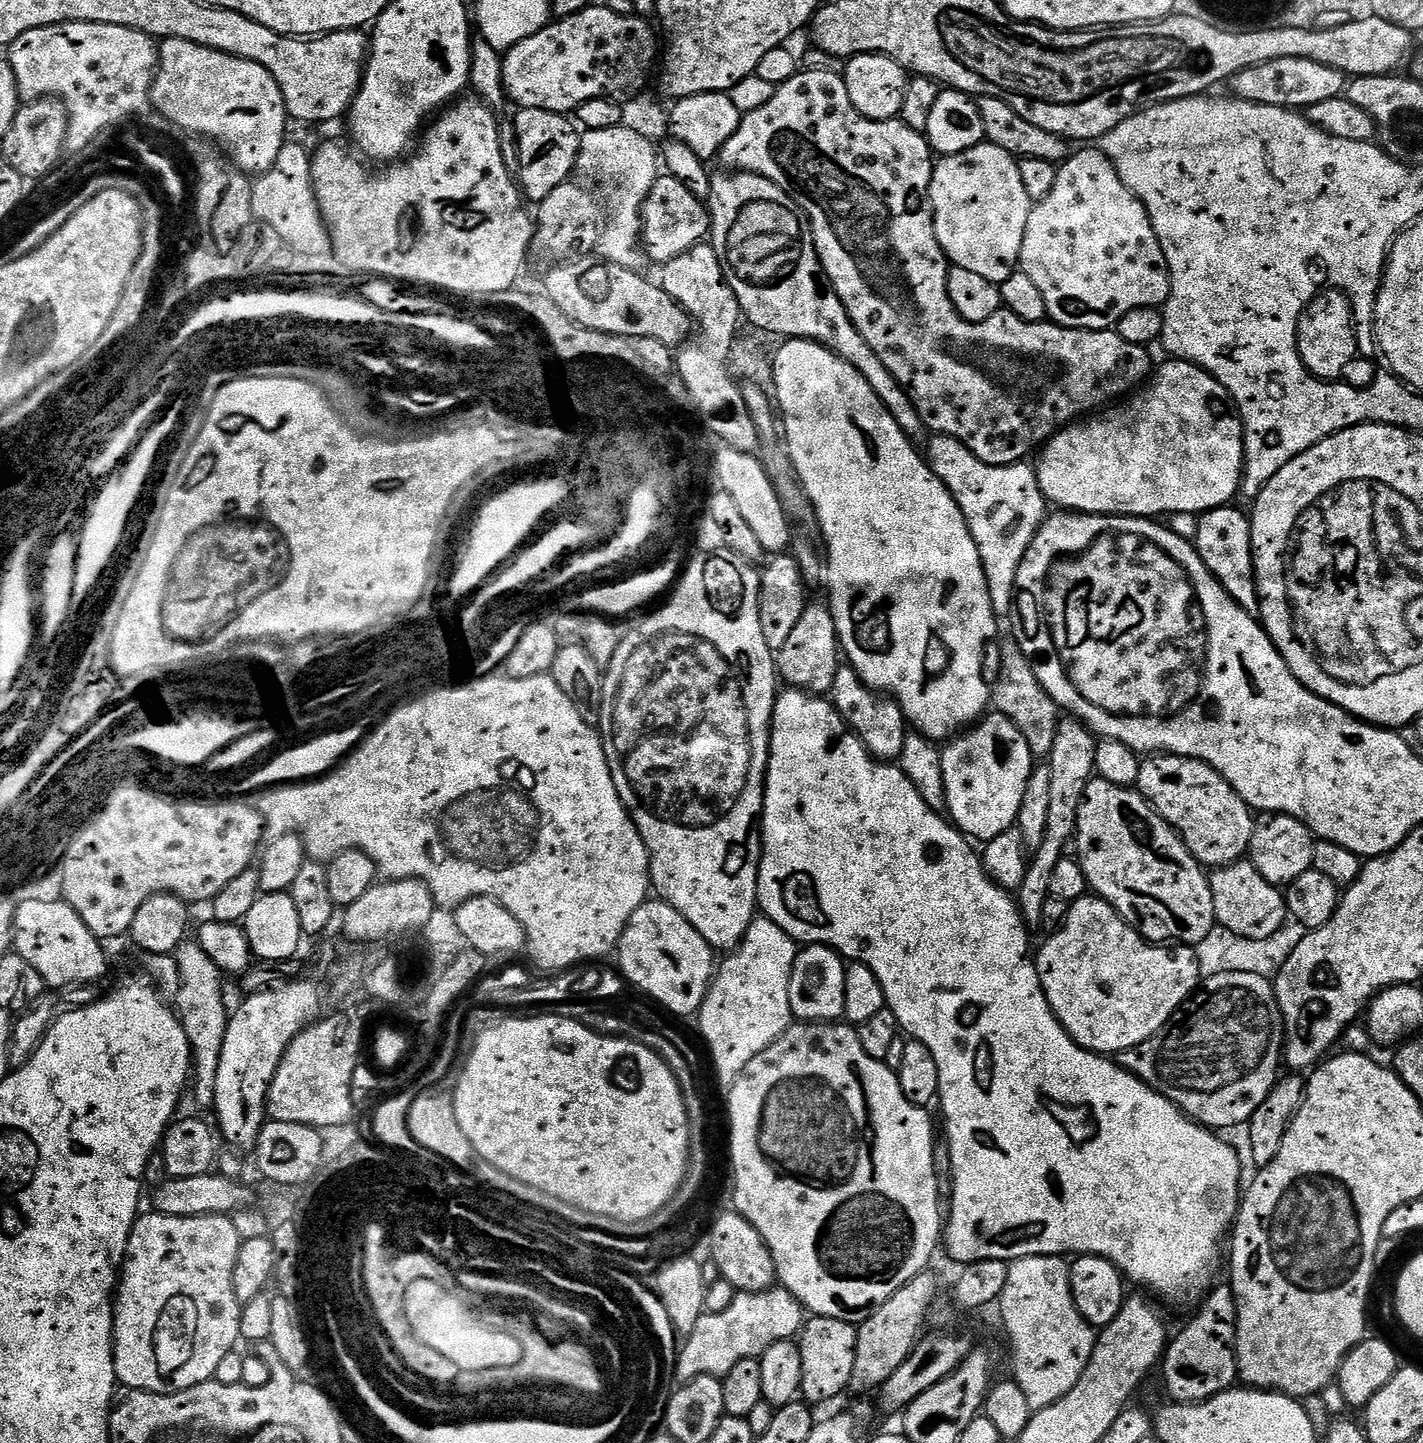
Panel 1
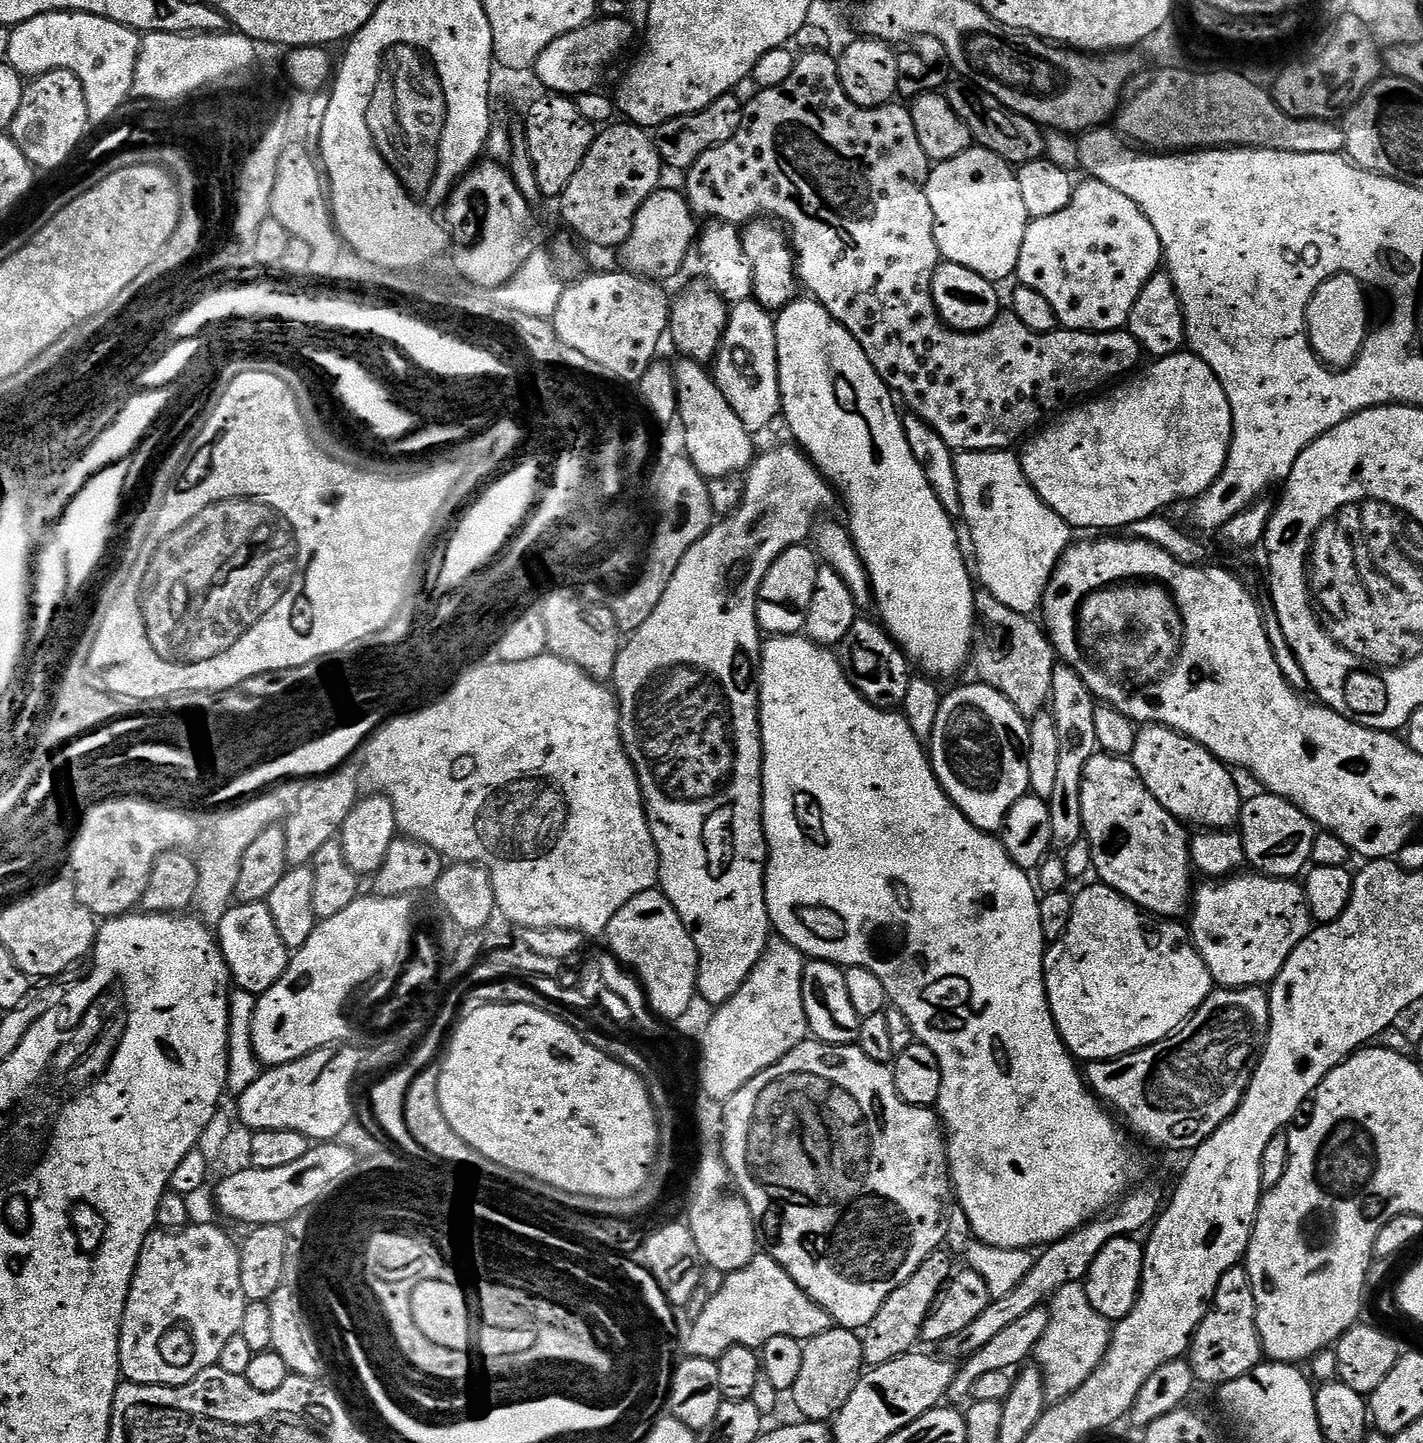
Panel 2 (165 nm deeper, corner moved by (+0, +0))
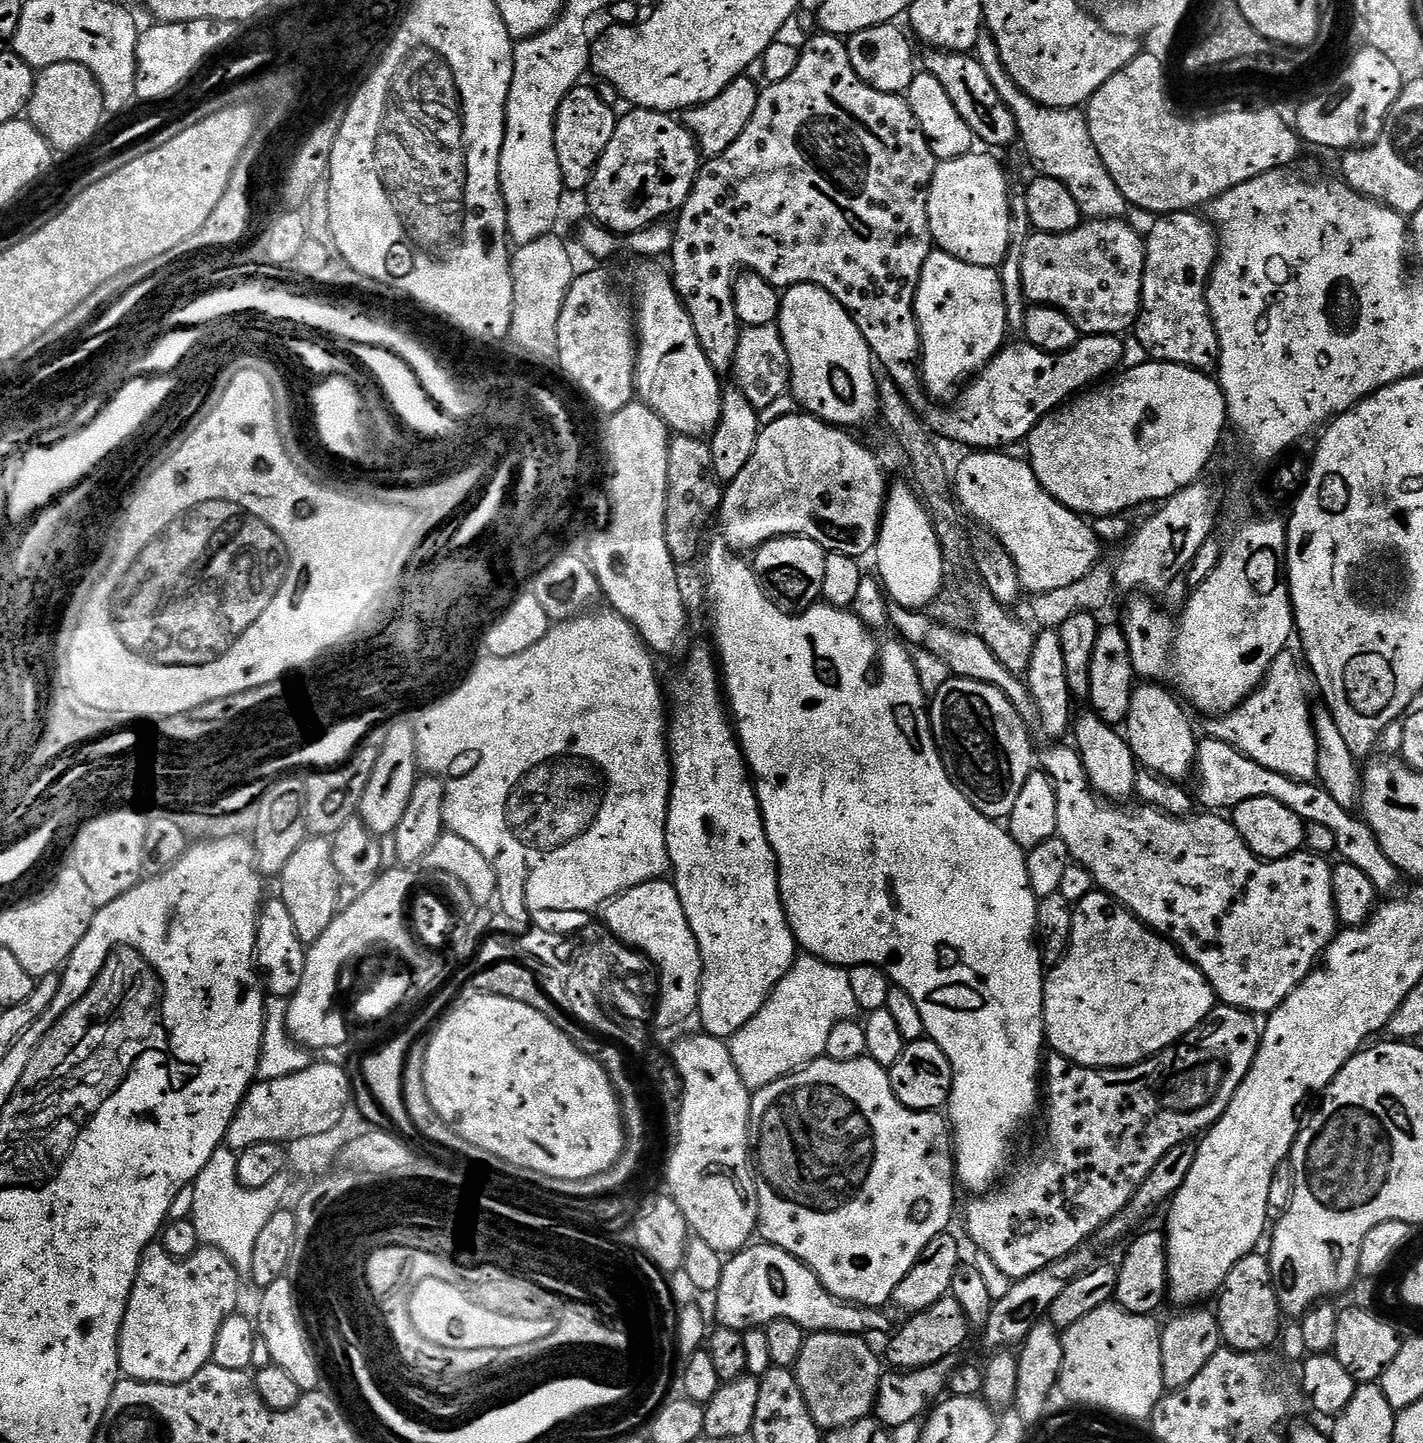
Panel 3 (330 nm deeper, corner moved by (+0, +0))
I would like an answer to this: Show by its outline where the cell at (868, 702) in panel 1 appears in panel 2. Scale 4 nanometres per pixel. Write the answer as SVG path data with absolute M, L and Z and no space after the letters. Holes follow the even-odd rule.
M858 618L846 638L838 646L838 655L848 681L868 702L876 708L899 709L906 698L909 682L912 679L911 663L883 627L868 620Z

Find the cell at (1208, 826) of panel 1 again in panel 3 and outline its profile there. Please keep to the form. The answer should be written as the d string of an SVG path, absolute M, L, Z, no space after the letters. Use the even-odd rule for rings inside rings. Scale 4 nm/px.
M1144 682L1133 687L1130 714L1126 721L1126 739L1136 756L1137 765L1177 782L1187 781L1187 776L1189 779L1193 775L1198 743L1198 735L1183 707L1185 705L1163 683Z

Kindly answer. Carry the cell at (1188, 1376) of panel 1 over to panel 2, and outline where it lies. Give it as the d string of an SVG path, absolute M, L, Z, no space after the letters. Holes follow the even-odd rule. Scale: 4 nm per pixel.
M1237 1266L1222 1274L1216 1296L1212 1299L1206 1318L1192 1336L1192 1347L1186 1357L1192 1365L1192 1374L1197 1381L1219 1386L1234 1378L1242 1378L1253 1372L1262 1360L1254 1290L1250 1286L1247 1267Z

